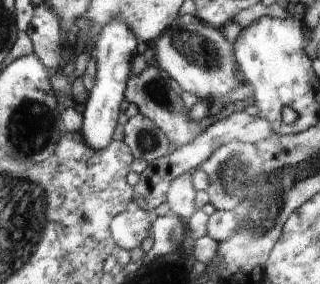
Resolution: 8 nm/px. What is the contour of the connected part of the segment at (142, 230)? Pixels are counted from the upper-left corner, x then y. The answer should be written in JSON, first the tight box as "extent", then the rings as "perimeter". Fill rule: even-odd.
{"extent":[110,209,153,251],"perimeter":[[[135,209],[119,213],[110,223],[110,231],[114,240],[118,242],[120,249],[133,251],[141,247],[141,243],[149,237],[153,224],[146,210]]]}

